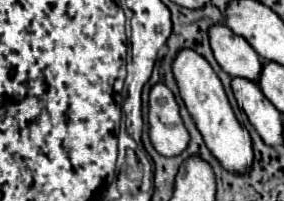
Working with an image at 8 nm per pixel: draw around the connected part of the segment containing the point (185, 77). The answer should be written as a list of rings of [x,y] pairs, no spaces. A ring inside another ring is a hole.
[[[179,49],[173,59],[173,75],[181,93],[181,99],[191,113],[197,129],[201,131],[207,147],[211,153],[221,161],[221,165],[229,171],[247,171],[249,163],[253,161],[253,149],[251,149],[251,137],[247,129],[239,125],[239,121],[233,115],[233,109],[229,105],[229,99],[223,91],[223,85],[219,77],[215,75],[213,67],[207,63],[205,57],[197,55],[197,51]]]

